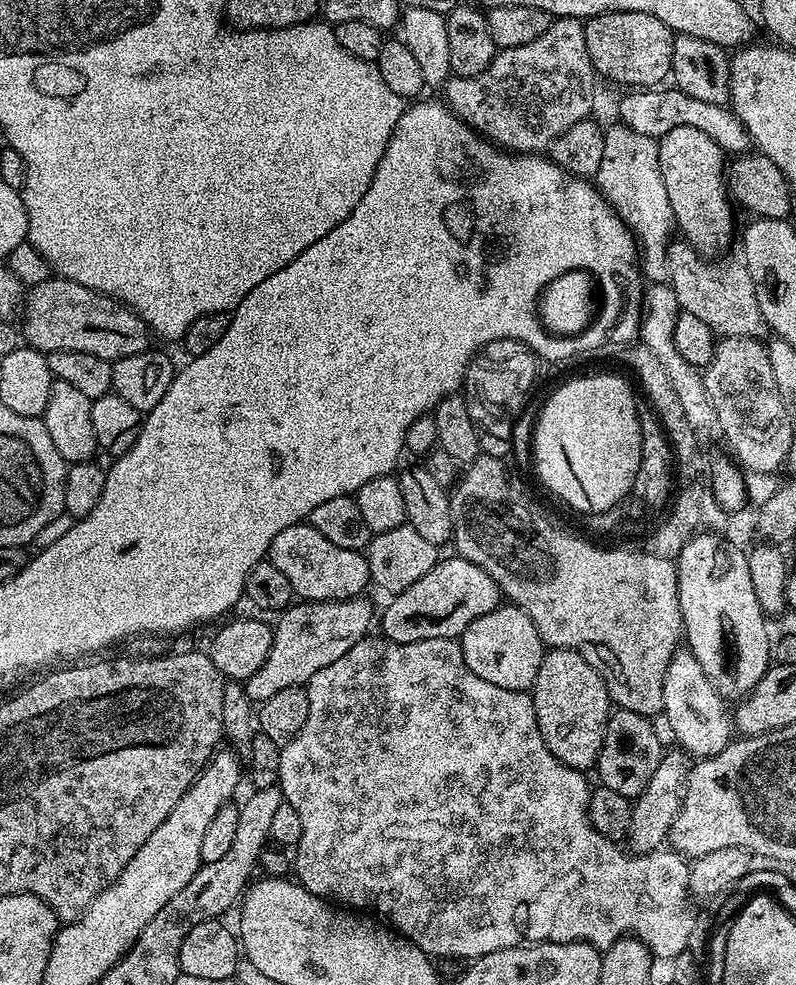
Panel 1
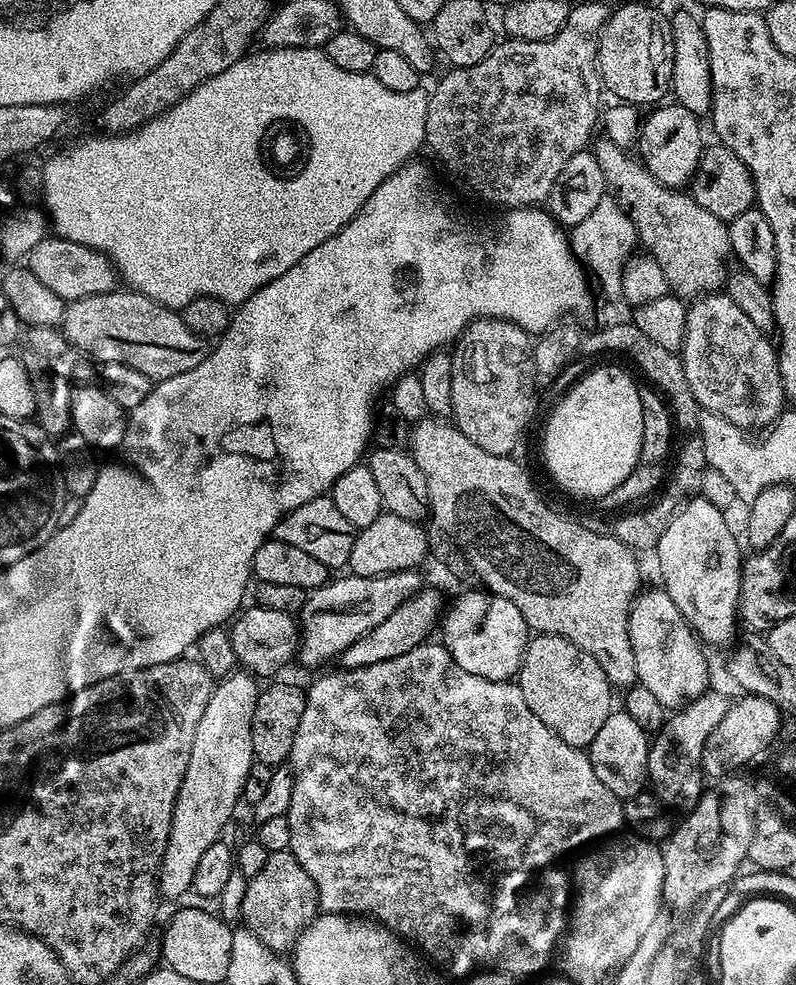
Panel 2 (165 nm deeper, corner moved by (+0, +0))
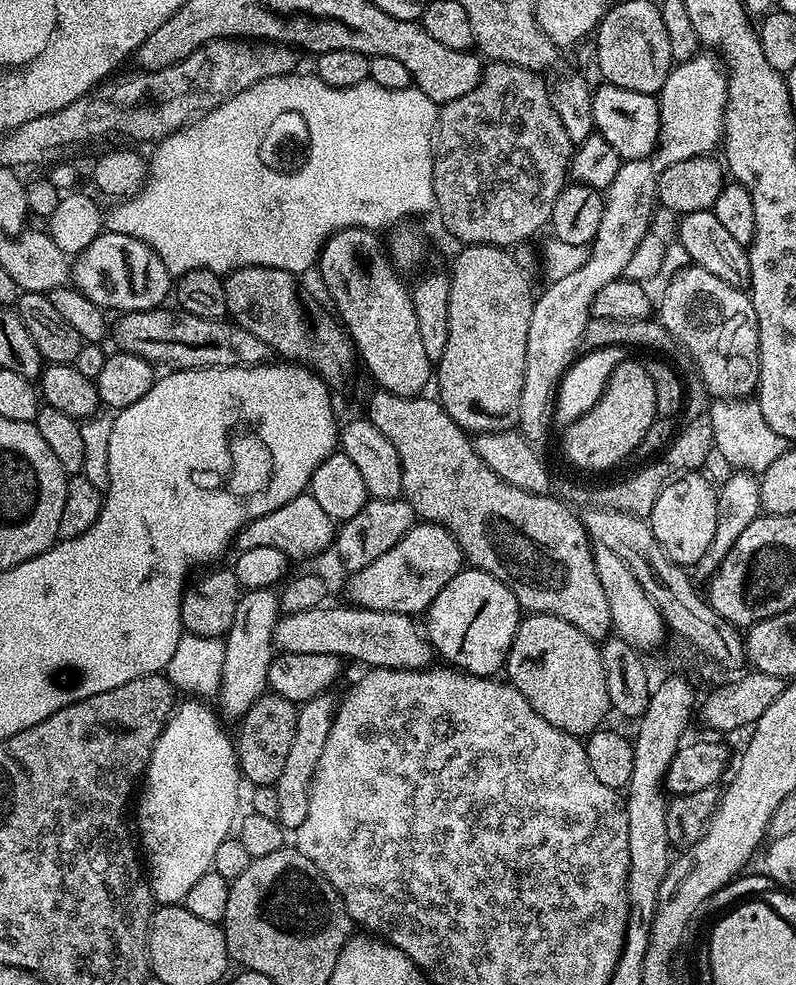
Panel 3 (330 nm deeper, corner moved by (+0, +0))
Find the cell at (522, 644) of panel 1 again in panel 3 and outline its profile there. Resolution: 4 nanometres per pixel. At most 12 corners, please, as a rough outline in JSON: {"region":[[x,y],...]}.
{"region":[[465,567],[426,613],[451,667],[495,677],[522,619],[494,574]]}

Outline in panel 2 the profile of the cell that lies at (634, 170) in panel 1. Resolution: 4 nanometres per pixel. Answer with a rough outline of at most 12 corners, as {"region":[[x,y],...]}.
{"region":[[606,196],[570,230],[569,244],[593,279],[599,327],[626,325],[624,266],[636,227]]}

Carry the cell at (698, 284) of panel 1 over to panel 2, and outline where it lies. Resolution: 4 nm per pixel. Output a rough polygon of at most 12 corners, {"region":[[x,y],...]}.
{"region":[[606,138],[605,185],[662,268],[695,298],[723,289],[727,223]]}

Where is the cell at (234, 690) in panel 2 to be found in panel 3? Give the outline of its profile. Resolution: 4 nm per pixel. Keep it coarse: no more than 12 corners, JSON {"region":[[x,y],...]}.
{"region":[[245,591],[223,637],[219,711],[269,691],[280,596]]}

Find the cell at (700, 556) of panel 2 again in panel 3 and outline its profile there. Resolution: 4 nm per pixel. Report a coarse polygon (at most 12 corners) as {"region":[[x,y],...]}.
{"region":[[685,472],[658,494],[650,525],[676,564],[706,554],[713,482]]}

